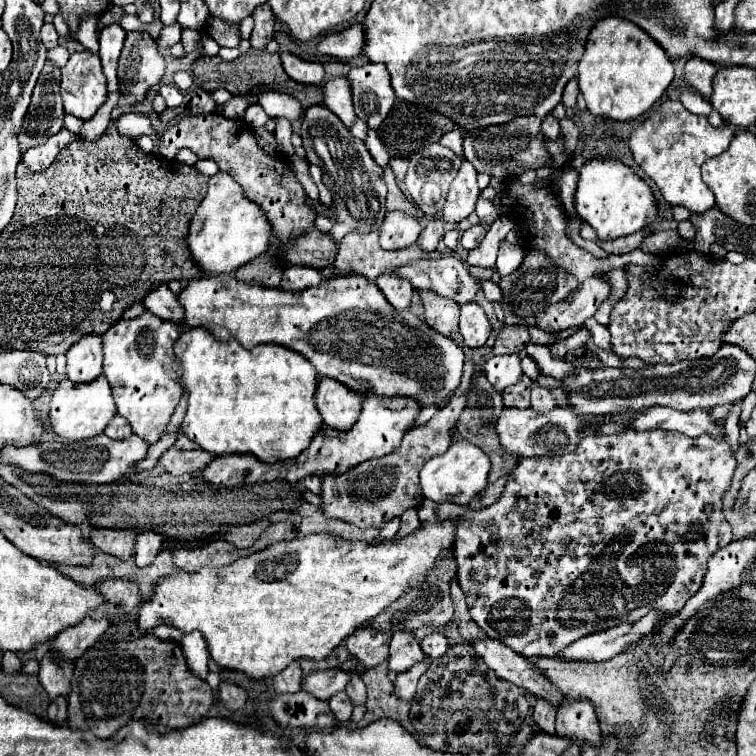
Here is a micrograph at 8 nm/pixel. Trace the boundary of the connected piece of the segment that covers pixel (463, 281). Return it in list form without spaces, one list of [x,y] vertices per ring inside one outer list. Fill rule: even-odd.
[[[447,256],[439,260],[415,260],[393,270],[405,278],[413,288],[429,288],[459,306],[471,302],[479,290],[479,282],[469,274],[459,258]]]

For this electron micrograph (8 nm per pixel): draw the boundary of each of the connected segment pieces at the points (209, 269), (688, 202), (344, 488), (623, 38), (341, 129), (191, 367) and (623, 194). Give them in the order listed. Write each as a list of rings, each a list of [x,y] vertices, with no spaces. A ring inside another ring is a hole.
[[[225,172],[211,176],[207,196],[197,208],[191,222],[191,232],[187,236],[191,256],[203,268],[203,272],[207,276],[233,272],[263,254],[273,240],[275,234],[269,218],[255,202],[245,196],[243,188]]]
[[[665,100],[657,108],[649,110],[647,118],[631,132],[631,152],[639,168],[657,184],[663,198],[671,206],[685,206],[689,212],[705,212],[715,206],[711,188],[701,180],[701,166],[707,158],[713,158],[727,150],[733,138],[729,126],[713,128],[705,116],[691,114],[681,102]]]
[[[473,380],[469,382],[469,386],[461,396],[455,396],[451,400],[447,408],[437,410],[437,414],[425,426],[411,428],[405,434],[401,446],[395,448],[393,452],[377,460],[369,460],[361,464],[361,468],[345,472],[345,476],[323,478],[323,492],[321,492],[323,514],[355,524],[359,528],[383,528],[389,520],[401,516],[405,510],[419,508],[423,500],[423,492],[419,486],[419,470],[429,458],[443,454],[453,442],[451,432],[455,430],[457,420],[467,406],[467,396],[471,394],[471,390],[473,390]]]
[[[607,16],[597,20],[587,36],[577,80],[591,114],[633,120],[663,96],[673,80],[673,64],[665,56],[665,50],[647,32],[637,28],[637,24],[619,16]]]
[[[311,106],[307,110],[307,120],[319,122],[319,132],[301,132],[303,148],[307,152],[307,162],[317,164],[323,170],[323,184],[331,190],[335,212],[337,212],[337,222],[329,230],[329,236],[333,238],[333,242],[341,244],[341,240],[347,232],[379,230],[381,222],[387,214],[387,208],[385,208],[387,184],[383,182],[383,168],[371,158],[367,146],[359,138],[355,138],[329,108]],[[317,138],[323,140],[323,148],[325,148],[325,152],[329,152],[329,158],[317,154],[317,150],[315,150]]]
[[[205,328],[185,330],[175,344],[181,362],[183,392],[189,396],[189,408],[181,424],[183,434],[199,448],[219,454],[253,454],[261,462],[273,464],[279,460],[297,458],[309,448],[313,436],[323,428],[323,416],[315,406],[315,390],[319,384],[317,370],[309,360],[289,352],[277,344],[261,344],[245,350],[237,340],[217,340]]]
[[[593,158],[581,172],[575,190],[575,210],[587,222],[599,240],[615,240],[647,228],[657,218],[657,202],[651,188],[623,162],[611,158]]]

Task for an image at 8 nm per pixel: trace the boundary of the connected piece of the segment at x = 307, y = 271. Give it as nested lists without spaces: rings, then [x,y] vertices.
[[[289,266],[283,272],[281,288],[287,292],[299,292],[311,286],[317,286],[321,282],[321,272],[315,268],[305,268],[305,266]]]

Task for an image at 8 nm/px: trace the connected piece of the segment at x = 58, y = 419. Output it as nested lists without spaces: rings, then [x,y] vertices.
[[[105,376],[97,378],[93,384],[73,384],[71,380],[61,380],[49,402],[49,426],[51,430],[67,440],[85,440],[103,434],[109,420],[117,416],[117,408],[113,404],[113,396],[109,392],[109,384]]]

